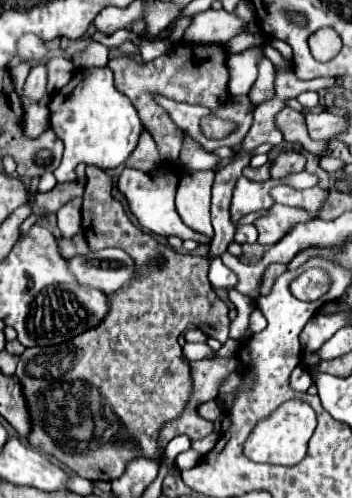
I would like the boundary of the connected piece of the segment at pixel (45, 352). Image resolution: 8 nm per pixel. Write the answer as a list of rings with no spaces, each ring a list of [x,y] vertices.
[[[86,167],[86,191],[84,191],[84,205],[82,205],[82,229],[84,229],[86,241],[88,241],[88,245],[90,245],[92,251],[106,249],[106,247],[120,247],[128,255],[132,255],[132,259],[136,261],[136,279],[132,281],[130,287],[124,287],[118,293],[110,295],[112,309],[110,309],[108,317],[104,319],[104,323],[100,323],[96,329],[90,329],[90,331],[86,331],[86,333],[82,333],[82,335],[66,341],[66,343],[54,345],[54,347],[32,347],[32,349],[26,349],[20,355],[16,379],[22,385],[22,395],[26,399],[28,415],[30,415],[30,433],[26,437],[28,443],[34,445],[34,447],[38,447],[38,449],[42,449],[44,453],[50,453],[52,457],[56,457],[60,463],[68,465],[80,477],[86,477],[90,481],[112,481],[112,479],[118,479],[120,475],[124,475],[126,465],[132,459],[136,459],[136,455],[140,455],[140,457],[152,457],[160,465],[166,459],[166,449],[160,445],[160,431],[162,431],[162,427],[168,421],[174,421],[178,415],[182,415],[182,411],[186,409],[186,405],[190,401],[190,395],[194,391],[192,379],[190,379],[190,367],[188,367],[188,361],[186,361],[186,357],[184,357],[184,353],[182,353],[182,349],[178,345],[178,337],[184,333],[184,329],[189,324],[194,324],[208,337],[214,338],[221,342],[221,344],[224,344],[228,341],[230,319],[228,319],[228,307],[226,307],[226,303],[216,297],[216,293],[212,291],[210,281],[208,281],[208,265],[210,265],[210,259],[208,257],[198,257],[198,255],[192,255],[192,253],[176,253],[174,249],[164,247],[152,235],[148,235],[142,229],[138,229],[136,225],[132,225],[132,221],[128,219],[122,203],[112,197],[112,177],[108,173],[104,173],[102,169],[98,169],[98,167]]]

